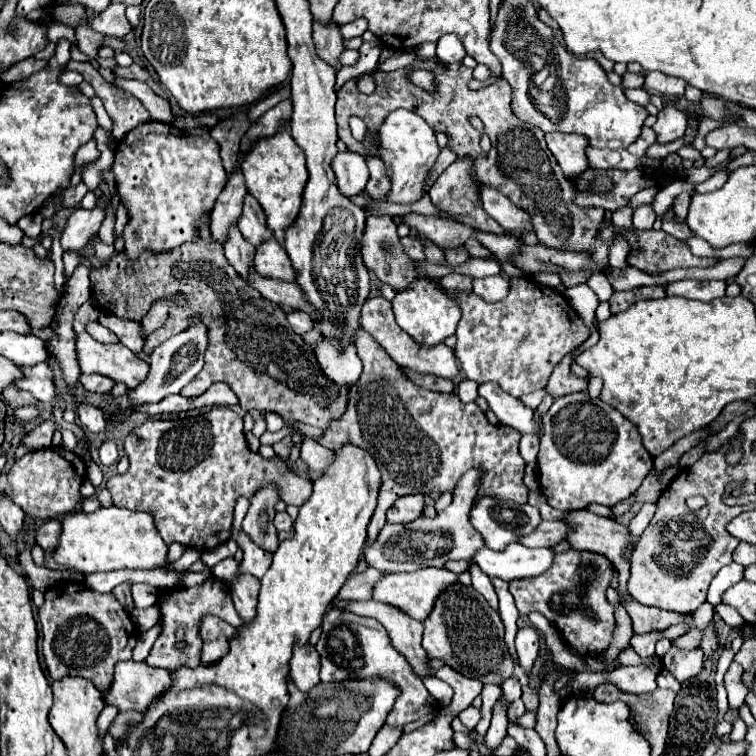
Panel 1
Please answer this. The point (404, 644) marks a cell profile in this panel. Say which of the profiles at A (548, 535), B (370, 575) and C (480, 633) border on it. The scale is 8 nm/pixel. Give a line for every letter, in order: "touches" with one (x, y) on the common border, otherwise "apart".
A: apart
B: touches (360, 600)
C: touches (422, 639)

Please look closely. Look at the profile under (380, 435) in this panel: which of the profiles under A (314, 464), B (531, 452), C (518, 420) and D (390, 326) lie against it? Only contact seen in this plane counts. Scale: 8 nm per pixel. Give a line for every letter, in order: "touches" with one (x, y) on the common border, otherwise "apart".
A: touches (323, 445)
B: touches (518, 450)
C: touches (513, 428)
D: touches (380, 346)

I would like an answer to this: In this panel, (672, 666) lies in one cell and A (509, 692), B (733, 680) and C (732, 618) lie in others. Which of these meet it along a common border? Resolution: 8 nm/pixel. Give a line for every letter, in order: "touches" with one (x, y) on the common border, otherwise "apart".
A: apart
B: apart
C: apart

